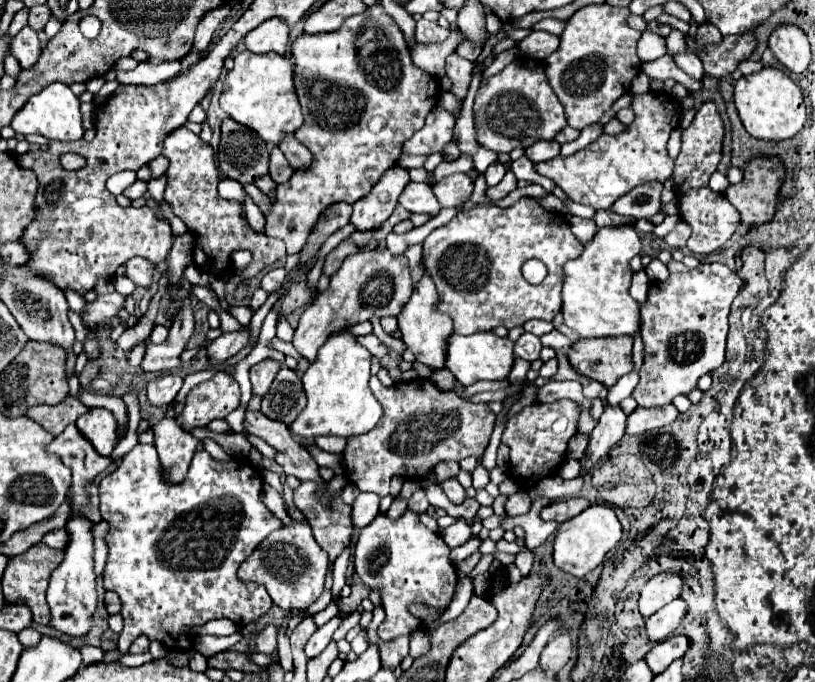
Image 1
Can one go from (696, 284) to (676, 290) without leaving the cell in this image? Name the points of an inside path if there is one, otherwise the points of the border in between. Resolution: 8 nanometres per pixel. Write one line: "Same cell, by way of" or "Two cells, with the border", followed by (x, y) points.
Same cell, by way of (686, 286)

